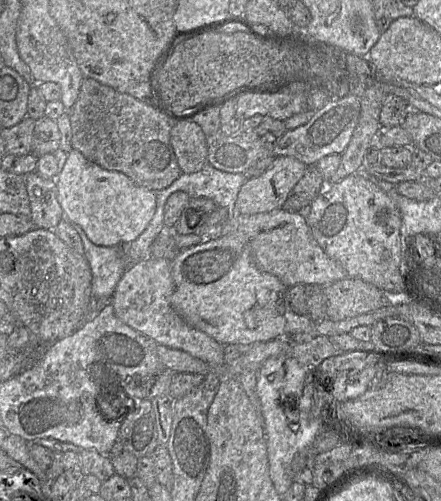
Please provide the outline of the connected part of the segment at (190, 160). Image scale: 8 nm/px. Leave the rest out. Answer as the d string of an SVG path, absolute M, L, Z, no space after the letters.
M191 120L176 122L170 140L182 173L191 174L202 169L207 162L207 136L197 123Z

